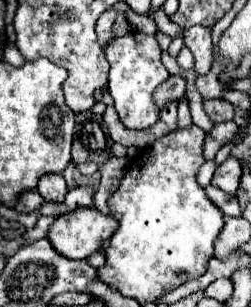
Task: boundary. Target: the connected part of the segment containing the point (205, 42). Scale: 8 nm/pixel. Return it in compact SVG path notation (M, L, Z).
M193 26L185 30L185 46L193 52L195 56L195 72L197 74L207 74L211 68L211 52L213 52L213 42L211 42L211 26Z

